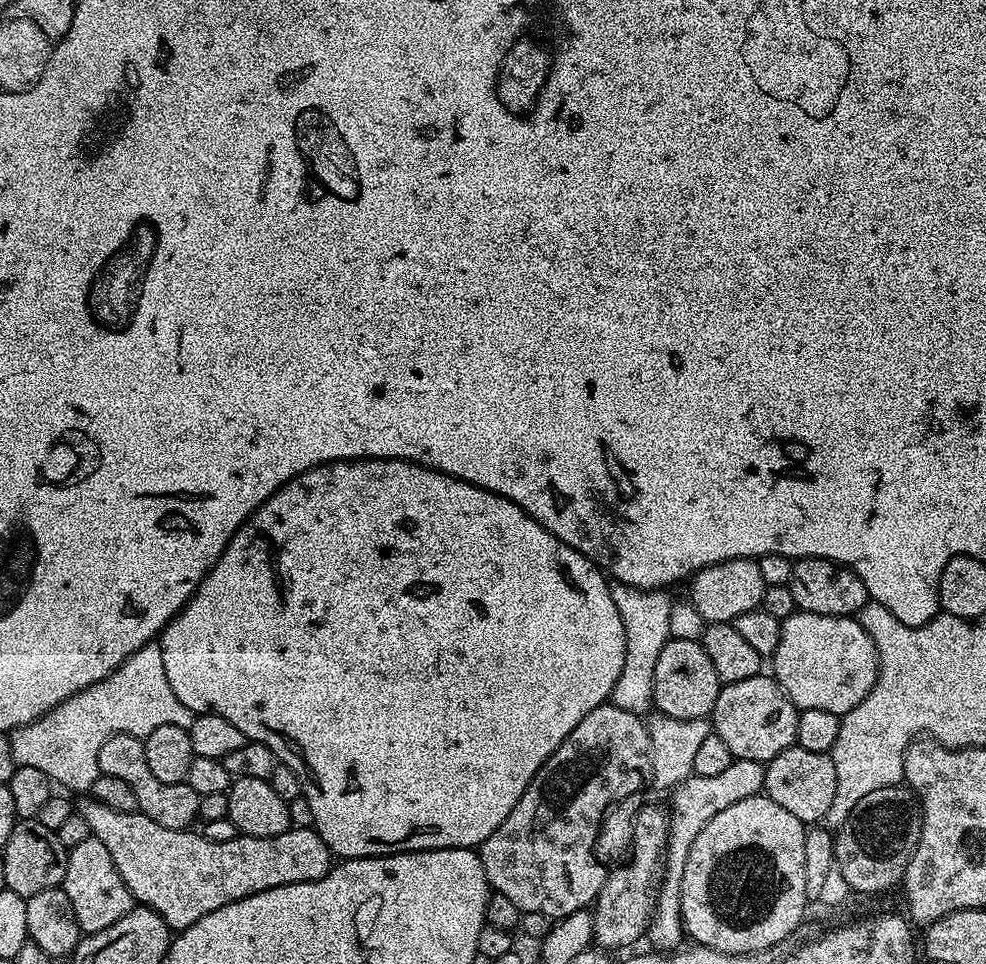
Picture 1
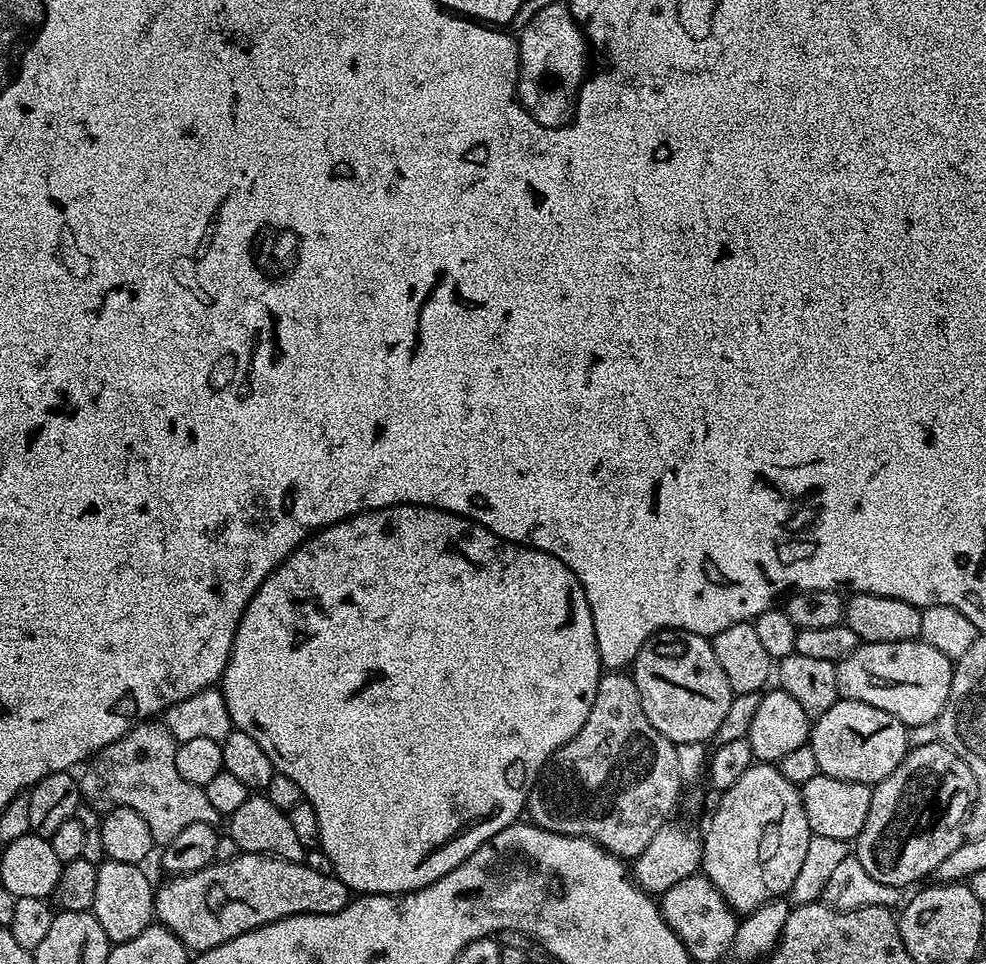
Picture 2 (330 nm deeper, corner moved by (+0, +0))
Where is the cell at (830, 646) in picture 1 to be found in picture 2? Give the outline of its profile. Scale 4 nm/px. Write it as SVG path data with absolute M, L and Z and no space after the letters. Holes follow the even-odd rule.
M922 639L903 640L902 642L861 643L846 658L836 664L838 674L838 694L842 700L866 702L866 706L874 706L878 710L886 710L886 714L894 714L898 722L902 722L909 730L923 724L935 724L946 706L946 698L950 698L952 685L952 669L954 661L942 650L934 650Z

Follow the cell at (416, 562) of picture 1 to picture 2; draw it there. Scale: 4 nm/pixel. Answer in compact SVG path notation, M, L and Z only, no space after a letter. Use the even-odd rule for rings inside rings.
M395 504L389 508L370 508L367 512L359 512L356 516L339 520L329 528L312 533L265 578L254 598L250 598L238 622L228 665L222 677L222 695L224 707L230 710L233 725L239 731L250 734L250 738L254 738L254 742L258 742L258 746L266 750L266 758L270 758L273 769L286 774L286 778L294 778L294 782L298 782L300 787L301 797L307 800L310 806L314 806L314 814L318 814L320 827L320 848L330 856L335 876L356 894L399 896L402 892L413 892L438 882L438 878L450 874L450 870L454 870L466 858L470 858L470 854L478 850L478 846L482 846L487 840L494 838L494 834L521 819L522 813L528 807L530 790L536 785L536 779L540 777L540 772L549 758L559 748L566 746L566 742L570 742L570 738L574 738L574 734L582 730L586 718L590 718L590 706L594 706L594 694L598 694L601 675L602 665L594 634L594 618L590 614L590 602L586 602L586 594L576 575L560 559L537 548L529 548L527 544L503 540L488 528L475 524L473 520L467 520L466 517L453 512L444 512L441 508L430 508L426 504Z

